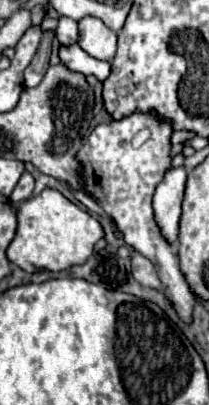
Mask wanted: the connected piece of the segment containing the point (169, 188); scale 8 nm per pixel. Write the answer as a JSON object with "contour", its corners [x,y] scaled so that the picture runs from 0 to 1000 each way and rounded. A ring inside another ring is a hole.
{"contour":[[[823,412],[794,422],[775,452],[746,462],[746,477],[737,477],[746,546],[785,575],[785,590],[804,590],[813,600],[833,600],[852,585],[880,457],[890,457],[890,417]]]}

